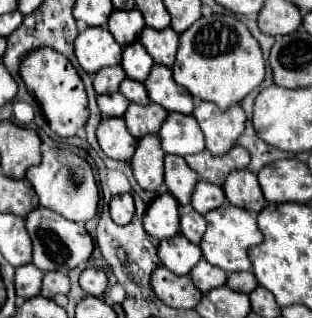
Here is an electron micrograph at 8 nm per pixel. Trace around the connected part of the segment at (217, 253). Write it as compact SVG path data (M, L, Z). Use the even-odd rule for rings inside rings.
M225 202L225 206L211 210L209 214L205 214L207 220L207 230L201 238L201 252L203 258L213 264L219 266L225 272L243 272L243 270L251 270L251 258L249 258L249 248L257 246L263 242L263 234L257 228L257 220L253 218L253 214L249 214L247 210L241 210L229 202Z

